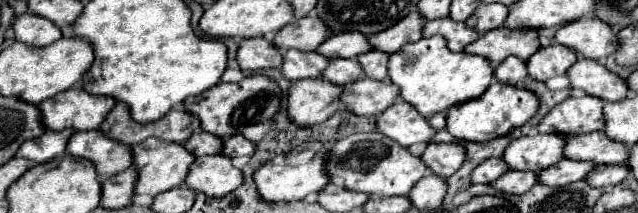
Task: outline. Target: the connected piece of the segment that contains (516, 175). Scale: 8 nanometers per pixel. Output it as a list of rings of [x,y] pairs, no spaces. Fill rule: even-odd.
[[[509,170],[507,174],[499,176],[499,178],[497,178],[493,184],[489,184],[489,186],[495,188],[497,192],[503,192],[503,194],[523,194],[523,192],[531,190],[535,184],[537,184],[537,174]]]

